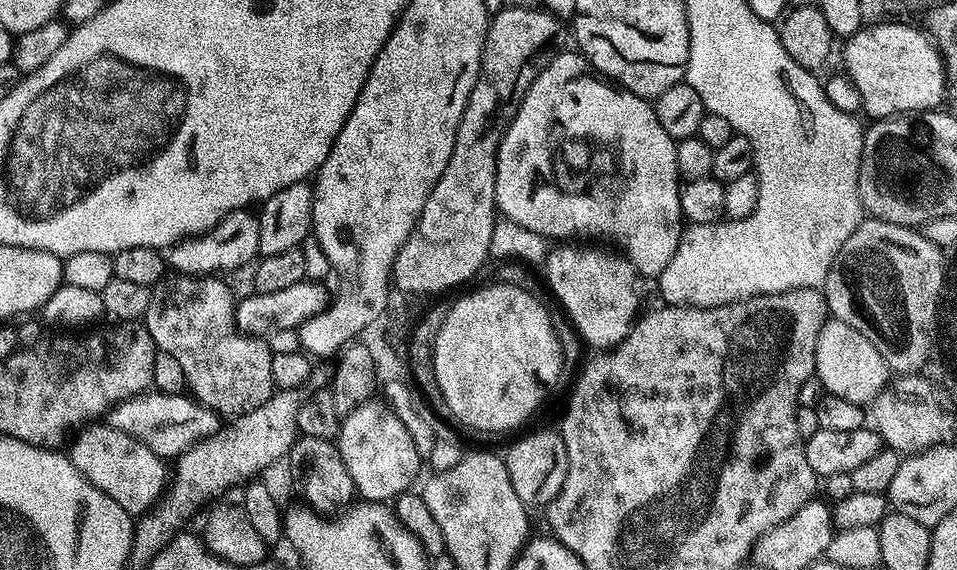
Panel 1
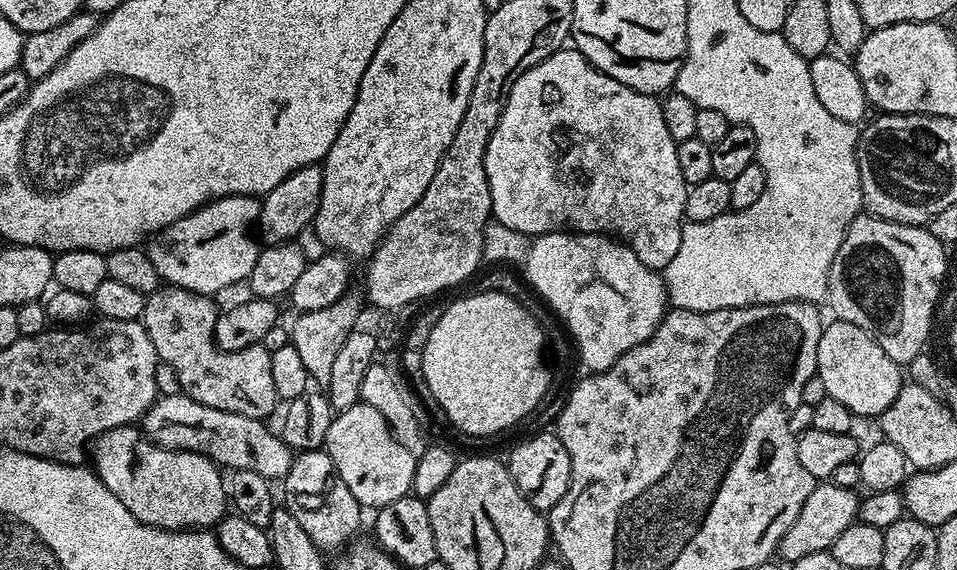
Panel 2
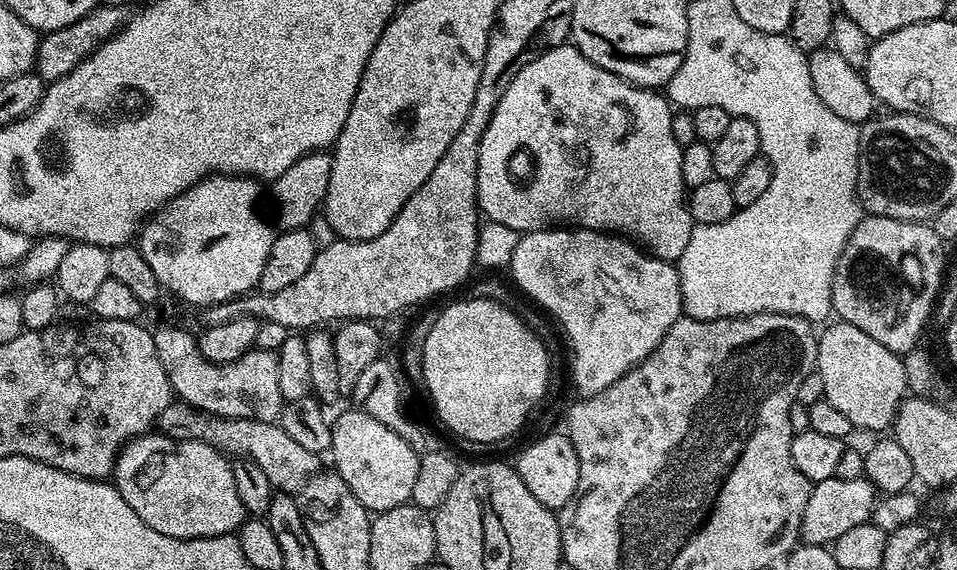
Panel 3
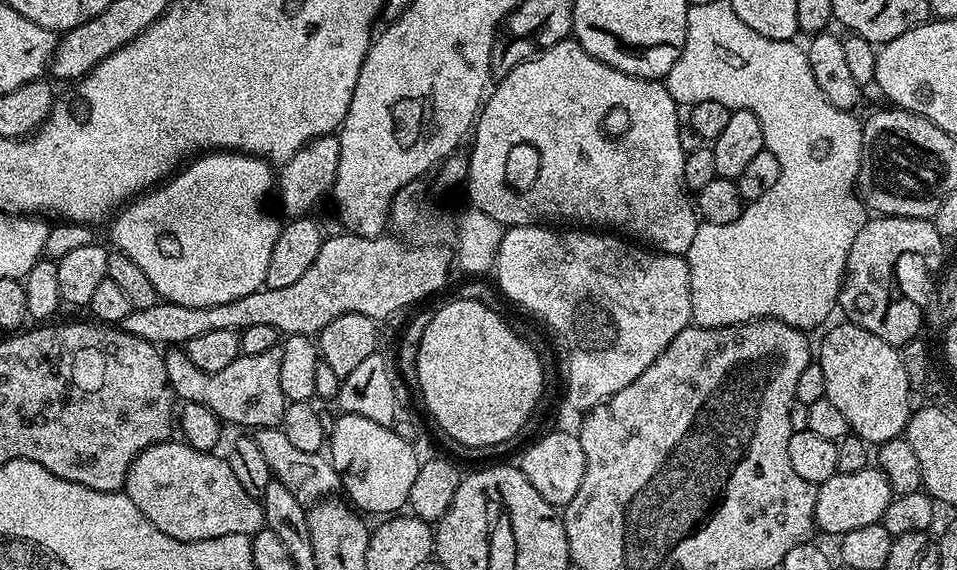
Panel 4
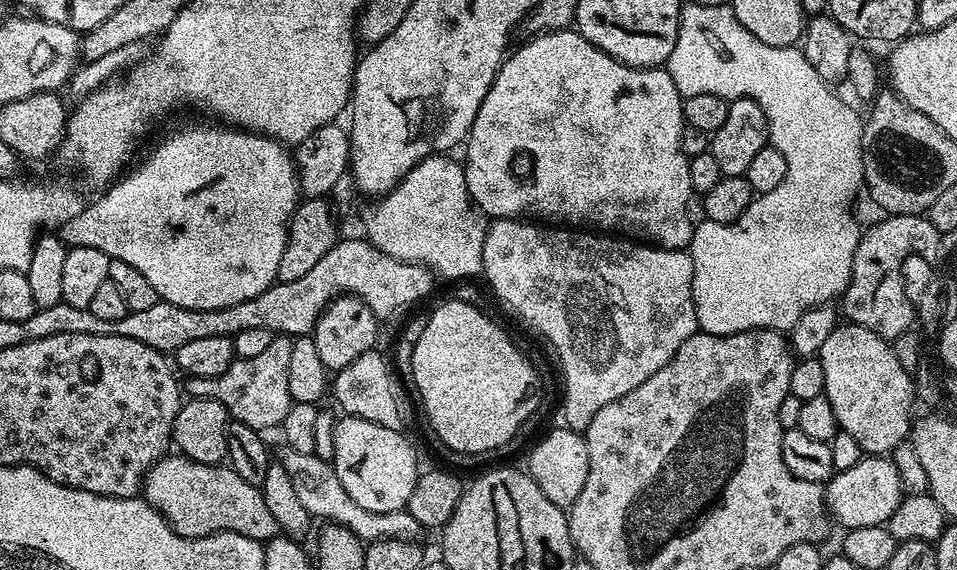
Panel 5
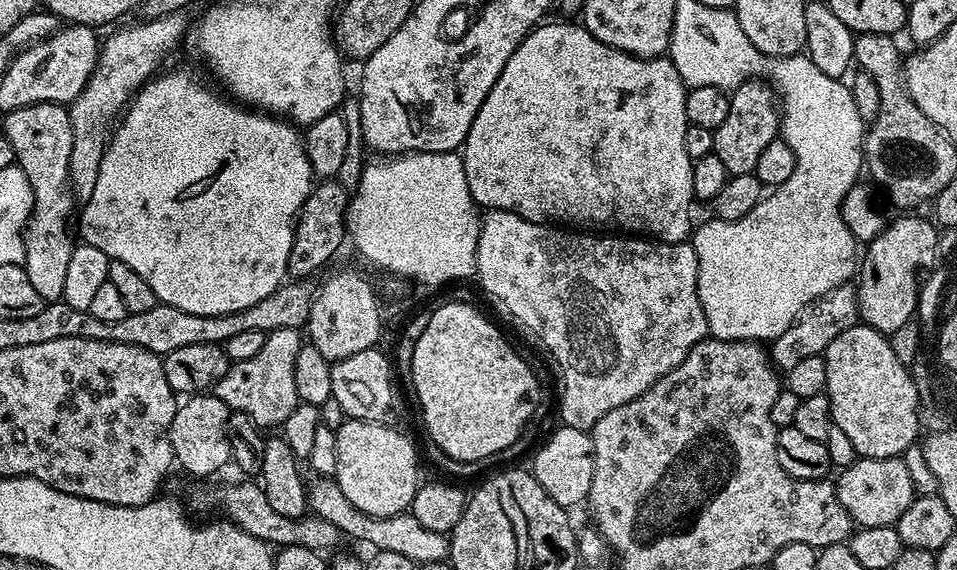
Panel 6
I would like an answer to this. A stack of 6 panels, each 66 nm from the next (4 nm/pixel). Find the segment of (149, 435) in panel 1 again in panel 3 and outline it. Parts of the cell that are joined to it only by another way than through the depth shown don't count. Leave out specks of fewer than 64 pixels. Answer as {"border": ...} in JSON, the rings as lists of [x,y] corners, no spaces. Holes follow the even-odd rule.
{"border":[[[173,402],[166,406],[166,410],[162,410],[158,428],[163,435],[169,436],[171,440],[201,440],[207,444],[214,445],[218,451],[227,454],[229,457],[252,460],[257,466],[261,467],[266,474],[266,478],[270,478],[273,489],[279,490],[284,494],[299,493],[304,484],[312,476],[316,475],[321,467],[321,457],[317,453],[305,450],[303,446],[298,446],[298,442],[294,442],[294,438],[290,438],[290,434],[286,434],[286,430],[282,430],[279,423],[276,422],[235,420],[225,416],[211,416],[208,412],[199,412],[197,408],[191,408],[189,404]]]}

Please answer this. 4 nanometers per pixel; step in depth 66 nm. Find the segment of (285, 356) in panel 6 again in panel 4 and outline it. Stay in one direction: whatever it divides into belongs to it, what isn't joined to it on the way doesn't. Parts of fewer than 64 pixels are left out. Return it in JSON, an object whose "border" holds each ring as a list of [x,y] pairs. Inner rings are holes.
{"border":[[[279,346],[257,356],[241,354],[237,360],[230,362],[230,366],[226,366],[226,370],[218,370],[218,374],[198,370],[198,366],[190,362],[188,353],[184,350],[165,351],[163,358],[166,378],[173,393],[179,399],[181,396],[181,401],[208,407],[225,425],[241,424],[244,427],[241,429],[255,430],[275,428],[283,421],[286,401],[282,394],[282,350]]]}

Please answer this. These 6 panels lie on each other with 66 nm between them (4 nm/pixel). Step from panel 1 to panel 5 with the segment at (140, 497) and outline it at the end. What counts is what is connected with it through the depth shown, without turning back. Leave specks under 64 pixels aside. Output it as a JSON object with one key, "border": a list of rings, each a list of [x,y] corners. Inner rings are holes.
{"border":[[[181,454],[163,456],[144,475],[142,496],[151,508],[163,514],[178,535],[188,540],[216,532],[233,532],[261,542],[281,535],[278,522],[270,515],[259,488],[238,478],[235,470],[223,463],[203,464]]]}

